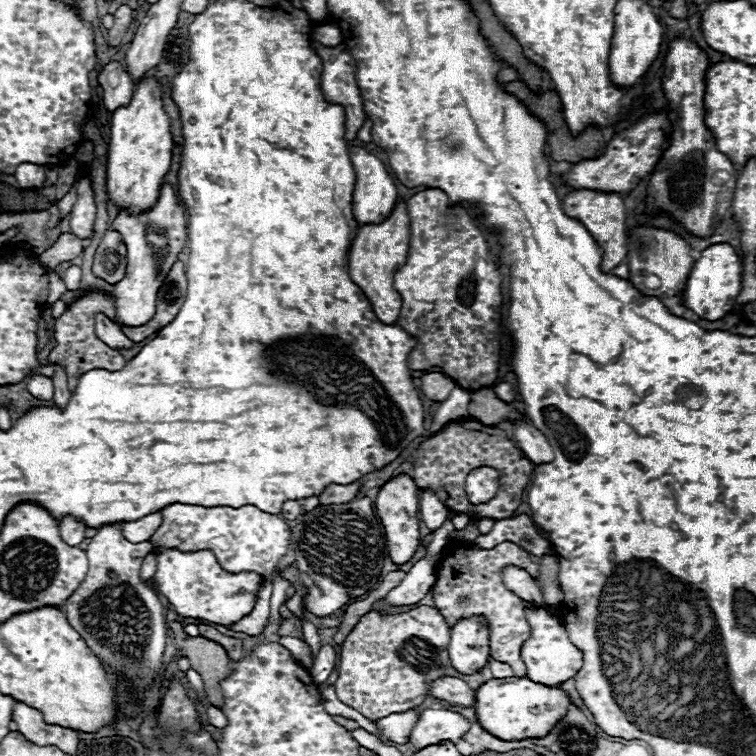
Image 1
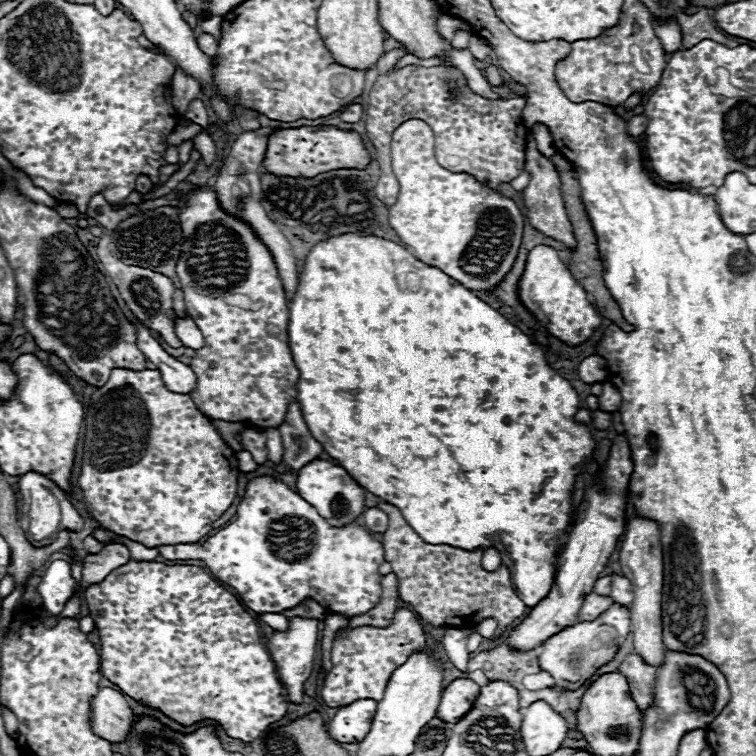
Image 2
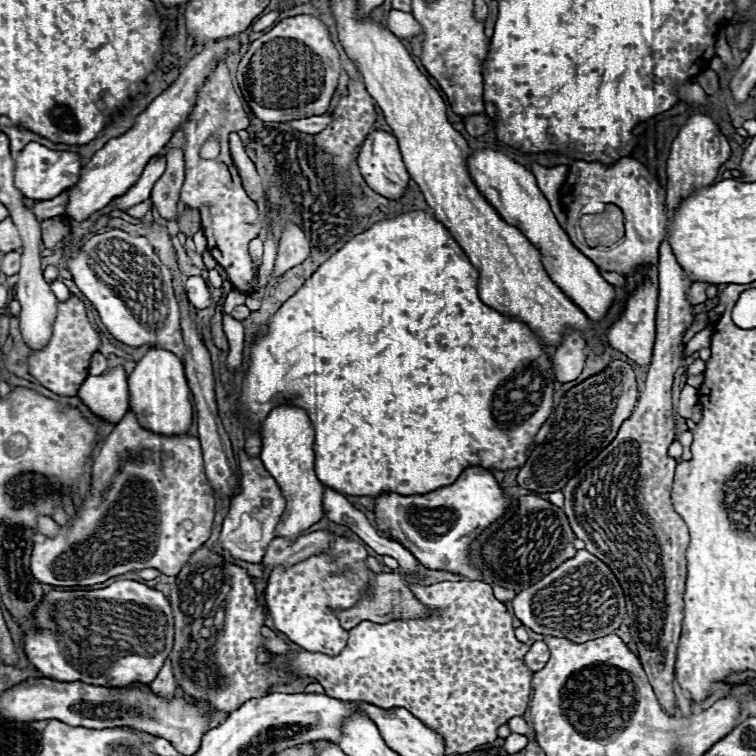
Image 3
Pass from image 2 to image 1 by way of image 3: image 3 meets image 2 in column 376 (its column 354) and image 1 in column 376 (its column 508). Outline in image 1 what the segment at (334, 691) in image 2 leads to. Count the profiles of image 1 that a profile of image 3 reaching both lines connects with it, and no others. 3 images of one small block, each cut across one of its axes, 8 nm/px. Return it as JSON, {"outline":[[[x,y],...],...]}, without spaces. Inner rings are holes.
{"outline":[[[418,606],[406,614],[386,614],[386,612],[368,612],[354,630],[346,636],[340,652],[340,666],[338,666],[338,680],[336,680],[336,694],[338,698],[358,710],[368,720],[380,720],[394,712],[406,712],[416,708],[430,690],[430,680],[434,676],[448,674],[450,658],[448,658],[448,640],[450,640],[450,626],[446,624],[444,616],[432,606]]]}

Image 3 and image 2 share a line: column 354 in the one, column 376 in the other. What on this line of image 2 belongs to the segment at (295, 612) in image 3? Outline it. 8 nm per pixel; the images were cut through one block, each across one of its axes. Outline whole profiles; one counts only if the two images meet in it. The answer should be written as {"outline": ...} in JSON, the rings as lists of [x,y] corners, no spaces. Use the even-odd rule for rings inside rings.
{"outline":[[[270,476],[254,478],[248,484],[248,490],[238,506],[236,520],[224,526],[222,530],[218,530],[218,534],[196,544],[166,544],[160,546],[158,552],[166,560],[188,560],[188,558],[202,560],[214,578],[232,586],[242,598],[242,602],[258,614],[266,612],[276,614],[300,604],[304,598],[314,598],[320,606],[328,608],[332,614],[352,618],[374,608],[382,592],[380,590],[382,576],[378,572],[378,566],[384,562],[382,544],[376,542],[374,536],[368,530],[360,528],[356,522],[348,524],[346,528],[332,528],[316,512],[314,506],[310,506],[298,494],[288,490],[286,484]]]}

